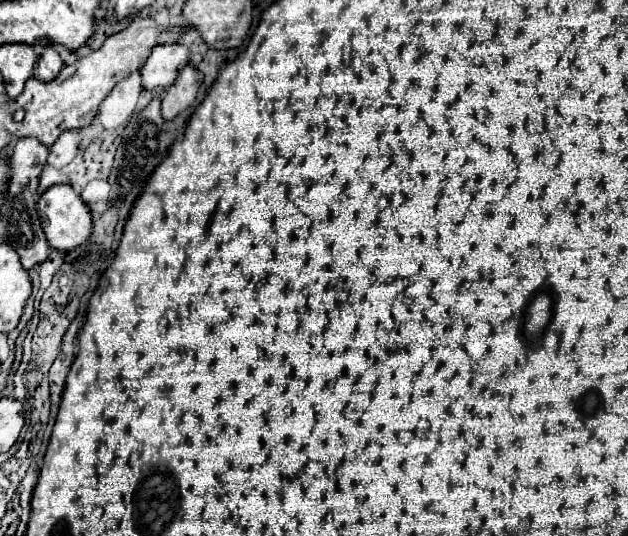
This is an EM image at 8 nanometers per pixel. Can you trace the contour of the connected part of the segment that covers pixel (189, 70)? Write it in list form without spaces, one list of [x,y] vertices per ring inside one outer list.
[[[193,65],[183,67],[177,73],[175,83],[161,97],[161,117],[173,119],[181,111],[185,111],[195,101],[195,95],[201,83],[203,83],[203,77]]]

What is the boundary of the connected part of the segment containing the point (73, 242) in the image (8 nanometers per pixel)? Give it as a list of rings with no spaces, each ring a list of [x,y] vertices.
[[[71,185],[49,187],[37,203],[37,213],[39,213],[41,227],[45,231],[49,245],[57,251],[73,251],[75,247],[83,245],[91,235],[91,229],[93,229],[91,227],[91,213],[89,213],[87,205],[81,201],[79,193],[75,193]]]

